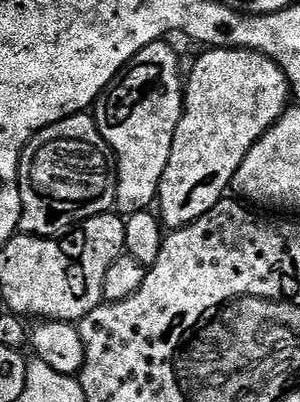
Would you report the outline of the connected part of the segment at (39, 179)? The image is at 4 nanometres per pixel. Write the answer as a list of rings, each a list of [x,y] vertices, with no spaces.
[[[89,113],[67,117],[33,136],[21,153],[17,180],[21,186],[20,230],[26,235],[60,236],[80,225],[84,219],[112,212],[117,201],[117,168],[113,150],[99,133],[96,118]]]

